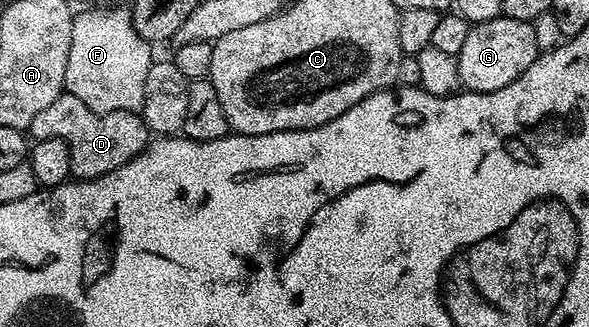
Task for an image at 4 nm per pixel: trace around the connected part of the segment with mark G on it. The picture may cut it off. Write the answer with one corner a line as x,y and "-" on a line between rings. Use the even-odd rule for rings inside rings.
492,19
470,26
467,42
457,54
461,86
467,91
494,91
511,85
538,57
533,24
514,19

